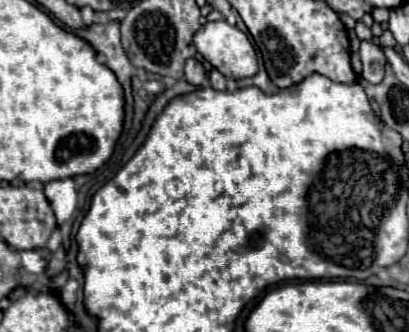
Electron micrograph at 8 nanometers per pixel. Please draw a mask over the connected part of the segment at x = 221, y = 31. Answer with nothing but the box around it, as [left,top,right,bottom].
[195,19,259,79]

